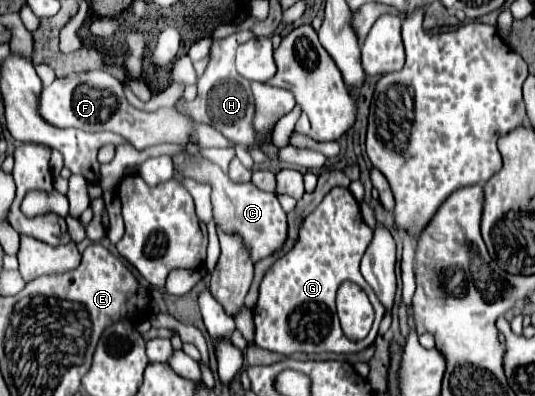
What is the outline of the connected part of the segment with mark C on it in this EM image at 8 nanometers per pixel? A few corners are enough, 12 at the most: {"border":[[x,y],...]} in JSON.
{"border":[[186,145],[174,167],[212,185],[216,225],[252,263],[280,251],[286,213],[254,183],[232,183]]}

